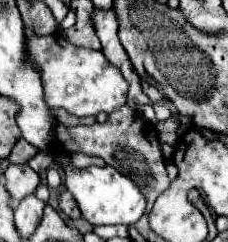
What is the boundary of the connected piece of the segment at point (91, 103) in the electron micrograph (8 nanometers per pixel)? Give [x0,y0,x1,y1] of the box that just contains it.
[27,35,129,115]

